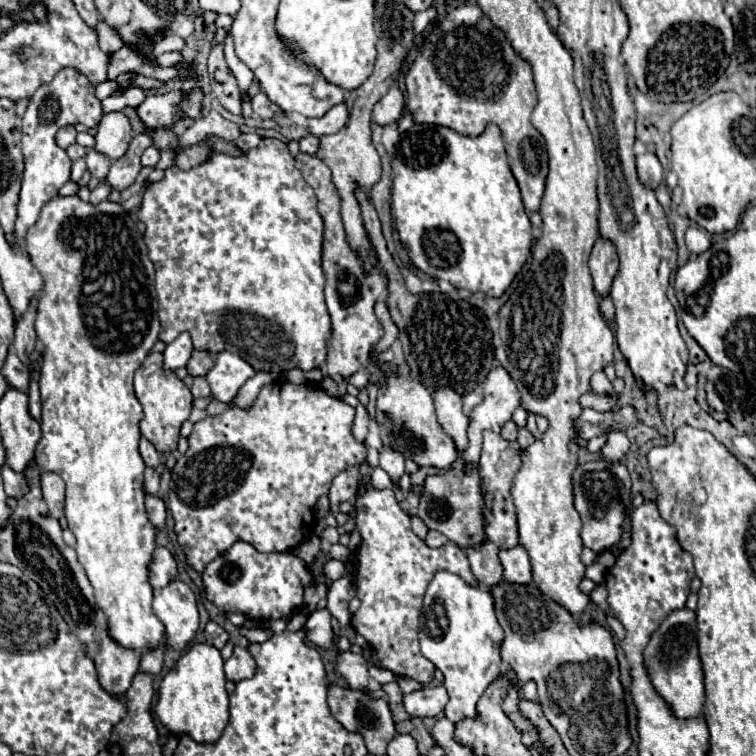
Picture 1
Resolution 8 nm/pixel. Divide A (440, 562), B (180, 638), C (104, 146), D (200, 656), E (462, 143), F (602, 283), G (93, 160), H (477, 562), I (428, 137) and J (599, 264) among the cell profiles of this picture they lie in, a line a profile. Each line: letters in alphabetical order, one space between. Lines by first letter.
A
B
C
D
E I
F J
G
H

